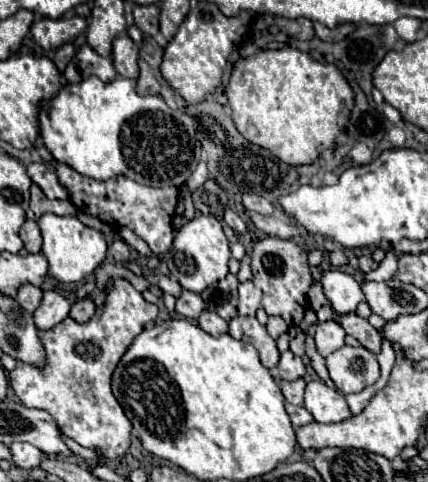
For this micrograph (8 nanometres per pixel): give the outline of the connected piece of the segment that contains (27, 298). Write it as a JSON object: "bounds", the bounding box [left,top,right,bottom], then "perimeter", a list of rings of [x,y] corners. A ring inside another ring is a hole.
{"bounds":[16,284,42,314],"perimeter":[[[26,284],[26,286],[22,286],[22,288],[18,290],[16,302],[18,302],[26,312],[32,314],[32,312],[40,306],[40,302],[42,302],[42,290],[40,290],[38,286]]]}

